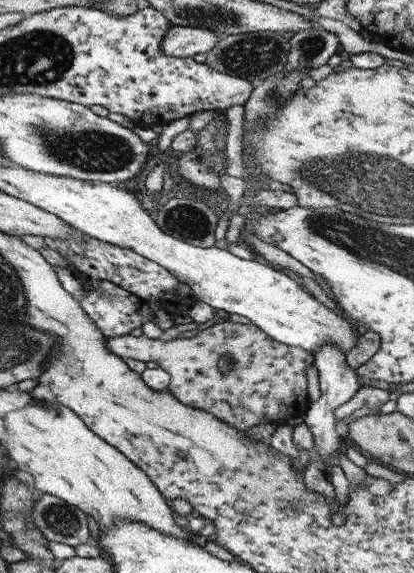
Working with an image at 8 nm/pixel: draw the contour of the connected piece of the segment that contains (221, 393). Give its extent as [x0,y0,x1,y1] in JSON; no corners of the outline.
[106,320,313,431]

